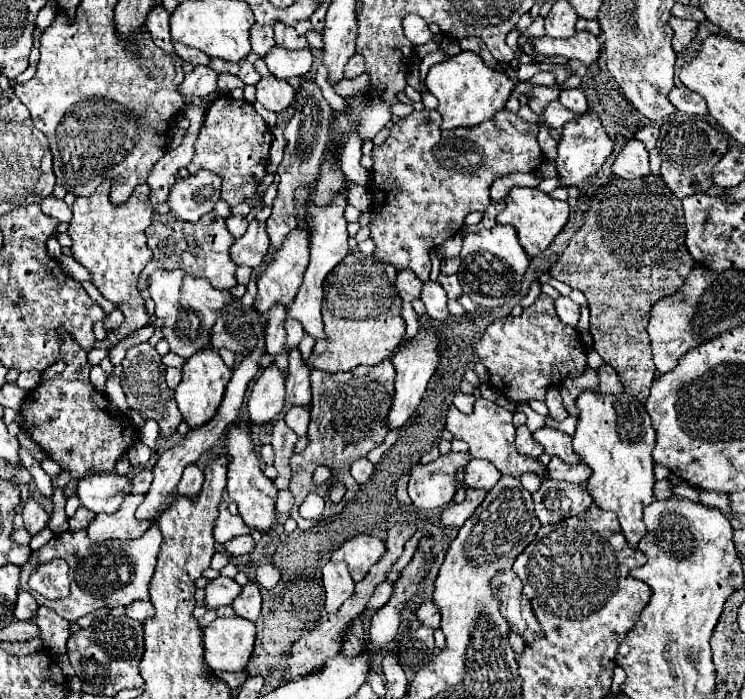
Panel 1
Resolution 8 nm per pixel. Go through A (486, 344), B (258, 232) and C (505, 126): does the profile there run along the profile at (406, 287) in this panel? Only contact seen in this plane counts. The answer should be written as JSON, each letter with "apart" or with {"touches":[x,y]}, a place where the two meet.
{"A":"apart","B":"apart","C":{"touches":[412,273]}}

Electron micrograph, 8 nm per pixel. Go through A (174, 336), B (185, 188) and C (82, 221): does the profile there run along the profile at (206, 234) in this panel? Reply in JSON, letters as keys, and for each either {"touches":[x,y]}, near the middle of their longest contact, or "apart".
{"A":{"touches":[208,281]},"B":{"touches":[188,221]},"C":{"touches":[146,240]}}

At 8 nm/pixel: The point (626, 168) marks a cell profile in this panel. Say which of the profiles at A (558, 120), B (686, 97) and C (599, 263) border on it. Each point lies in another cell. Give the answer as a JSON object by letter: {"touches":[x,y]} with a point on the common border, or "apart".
{"A":"apart","B":"apart","C":{"touches":[633,179]}}

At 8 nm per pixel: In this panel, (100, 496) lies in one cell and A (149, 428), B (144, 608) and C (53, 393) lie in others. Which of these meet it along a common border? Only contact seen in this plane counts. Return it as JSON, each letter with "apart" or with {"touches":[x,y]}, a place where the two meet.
{"A":"apart","B":"apart","C":{"touches":[96,473]}}

